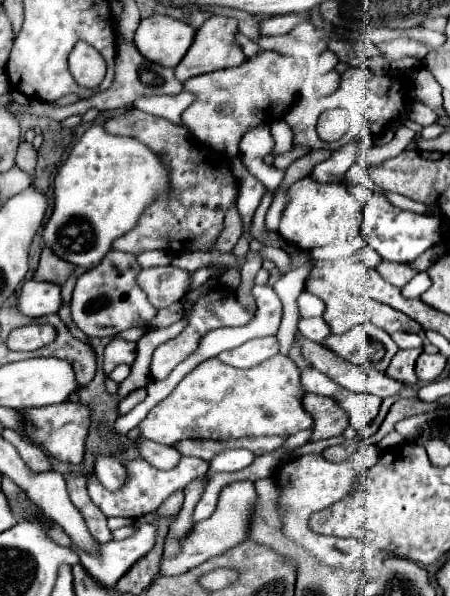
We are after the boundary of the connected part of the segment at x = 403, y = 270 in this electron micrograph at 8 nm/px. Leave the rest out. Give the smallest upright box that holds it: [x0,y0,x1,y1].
[377,260,419,288]

